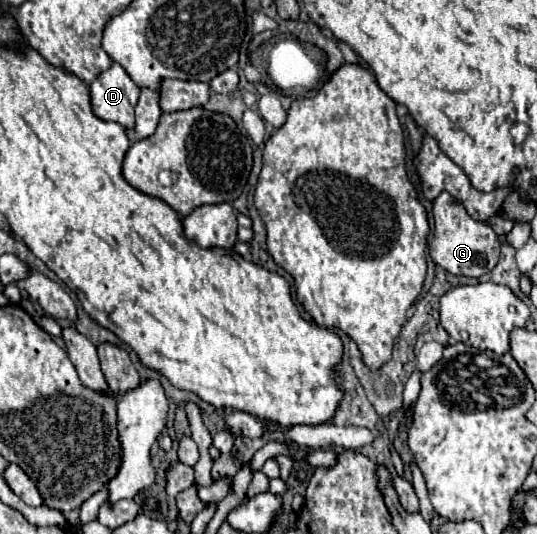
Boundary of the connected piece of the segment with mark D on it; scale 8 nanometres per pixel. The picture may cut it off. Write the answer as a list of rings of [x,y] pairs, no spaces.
[[[120,65],[102,71],[90,85],[92,109],[104,121],[116,121],[126,129],[134,129],[134,107],[140,89]]]

